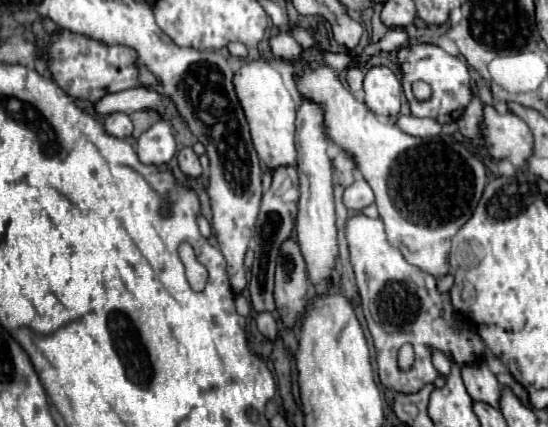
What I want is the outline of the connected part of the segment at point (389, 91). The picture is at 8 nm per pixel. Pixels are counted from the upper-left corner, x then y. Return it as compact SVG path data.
M372 67L364 77L364 103L382 117L396 117L400 113L402 85L388 67Z

